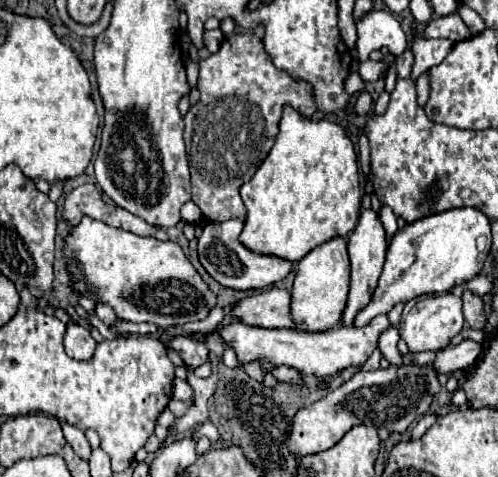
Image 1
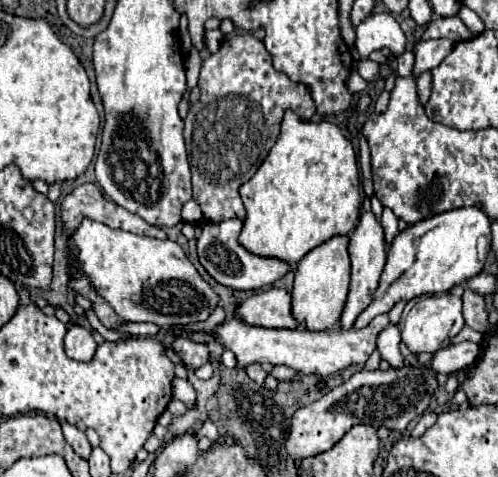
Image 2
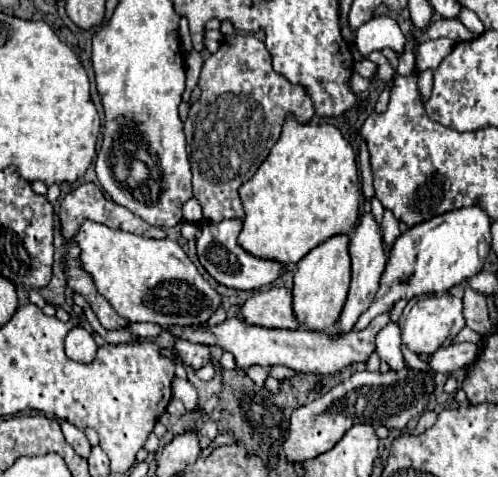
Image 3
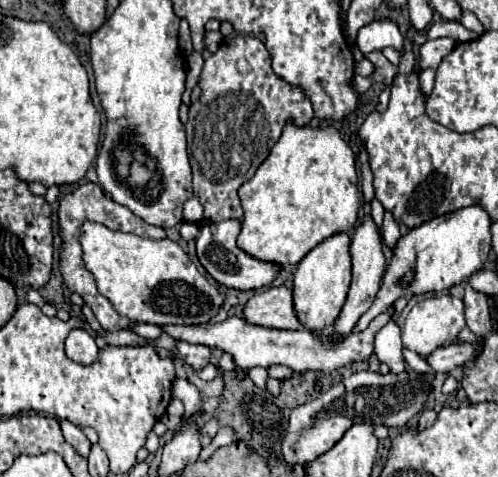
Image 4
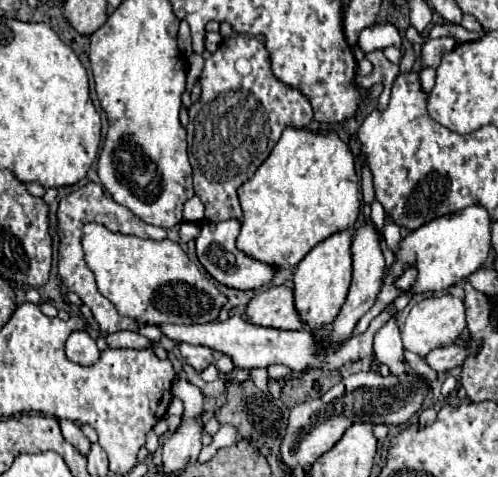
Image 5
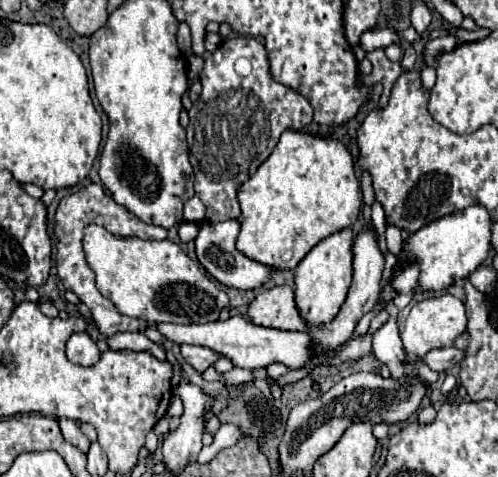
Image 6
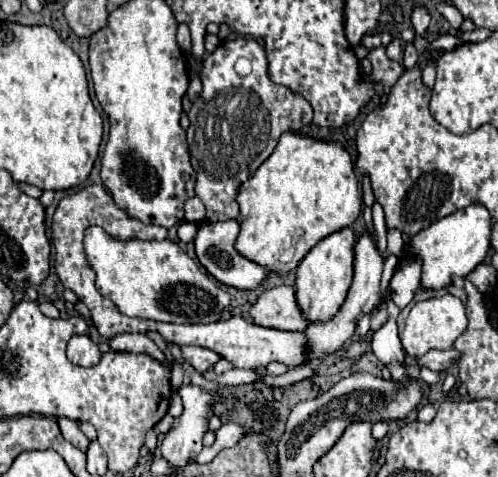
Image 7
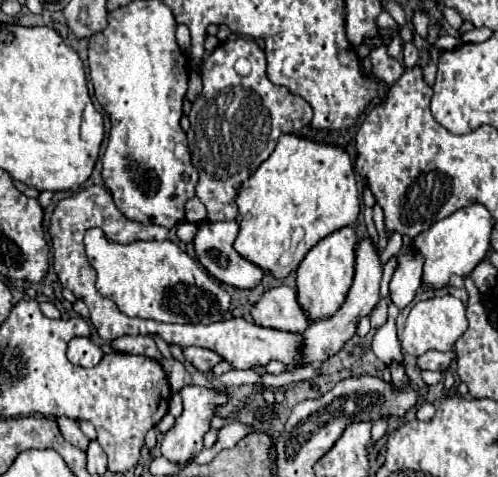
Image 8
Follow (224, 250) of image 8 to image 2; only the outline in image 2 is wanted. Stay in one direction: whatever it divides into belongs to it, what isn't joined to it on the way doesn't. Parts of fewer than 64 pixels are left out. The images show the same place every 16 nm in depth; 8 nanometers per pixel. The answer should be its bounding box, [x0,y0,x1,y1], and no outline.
[198,220,290,290]

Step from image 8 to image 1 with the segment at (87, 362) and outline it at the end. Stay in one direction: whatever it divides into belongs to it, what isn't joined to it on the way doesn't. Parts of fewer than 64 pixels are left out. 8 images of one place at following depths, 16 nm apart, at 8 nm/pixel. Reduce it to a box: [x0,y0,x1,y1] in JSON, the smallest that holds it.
[64,322,96,360]

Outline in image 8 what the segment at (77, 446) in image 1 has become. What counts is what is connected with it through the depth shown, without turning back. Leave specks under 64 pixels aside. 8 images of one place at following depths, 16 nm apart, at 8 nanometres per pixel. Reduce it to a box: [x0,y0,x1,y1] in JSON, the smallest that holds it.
[56,416,90,450]

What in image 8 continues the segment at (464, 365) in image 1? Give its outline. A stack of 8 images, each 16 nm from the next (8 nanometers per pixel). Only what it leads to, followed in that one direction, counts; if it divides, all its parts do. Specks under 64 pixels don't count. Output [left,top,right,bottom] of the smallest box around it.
[416,350,456,370]

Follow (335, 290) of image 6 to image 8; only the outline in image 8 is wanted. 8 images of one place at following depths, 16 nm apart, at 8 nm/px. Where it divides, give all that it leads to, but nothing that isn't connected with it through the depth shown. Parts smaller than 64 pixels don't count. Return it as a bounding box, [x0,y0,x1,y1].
[296,226,358,320]

